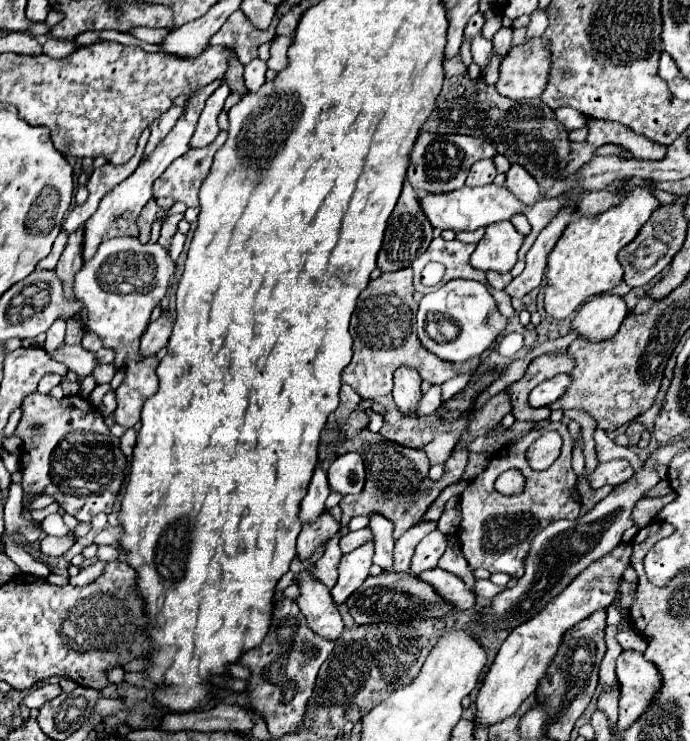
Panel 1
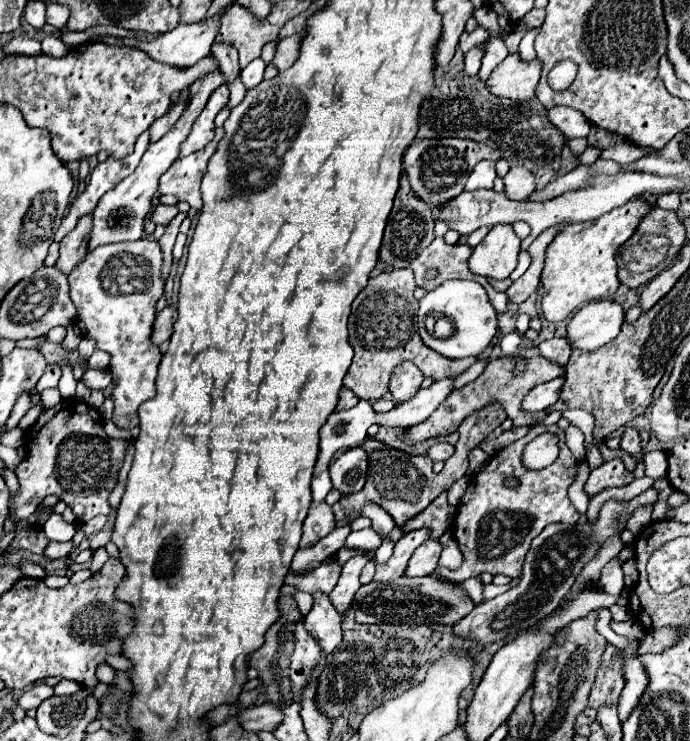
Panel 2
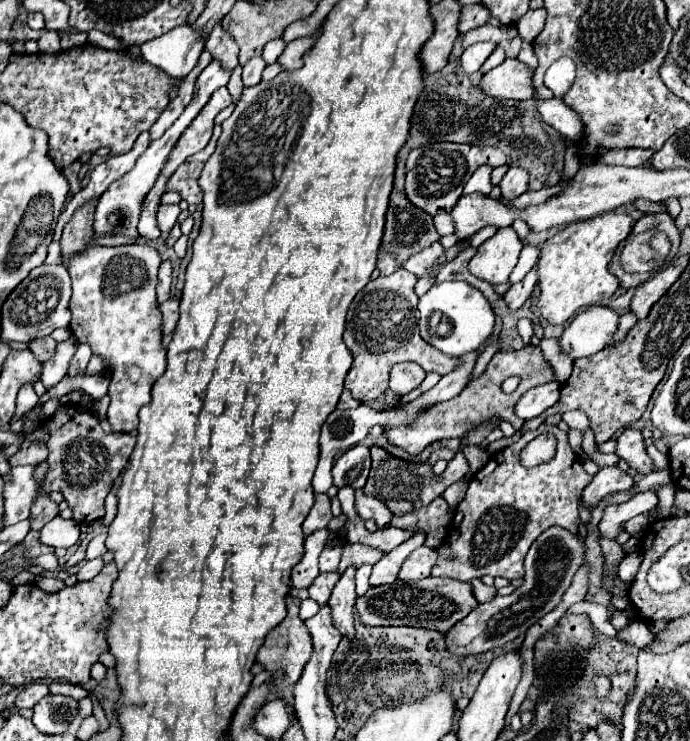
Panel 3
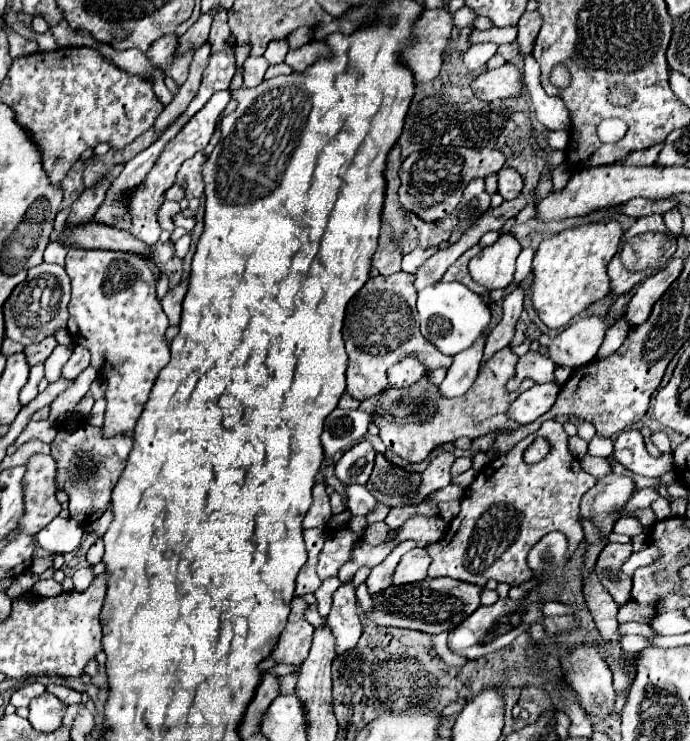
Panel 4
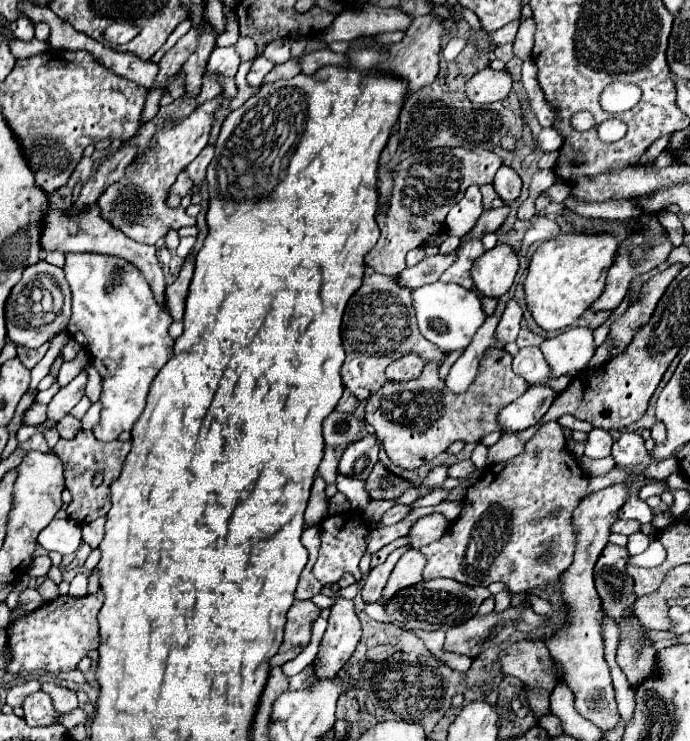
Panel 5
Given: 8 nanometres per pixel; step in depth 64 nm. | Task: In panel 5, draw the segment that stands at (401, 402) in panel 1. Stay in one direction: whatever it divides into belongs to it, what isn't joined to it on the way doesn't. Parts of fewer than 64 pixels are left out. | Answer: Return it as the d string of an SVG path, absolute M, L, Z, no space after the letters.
M406 354L402 358L398 358L396 362L392 362L386 368L386 378L388 380L396 380L396 382L404 382L404 380L412 380L416 376L420 376L424 368L424 362L420 356L416 354Z

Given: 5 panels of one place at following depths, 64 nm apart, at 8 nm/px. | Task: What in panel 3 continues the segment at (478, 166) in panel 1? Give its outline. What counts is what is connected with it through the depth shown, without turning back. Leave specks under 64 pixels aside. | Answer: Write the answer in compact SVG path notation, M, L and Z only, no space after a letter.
M484 164L484 168L478 168L478 170L472 174L472 178L466 182L464 194L472 194L472 192L490 194L490 190L492 190L492 182L490 182L492 170L494 170L494 168L488 168L488 164Z

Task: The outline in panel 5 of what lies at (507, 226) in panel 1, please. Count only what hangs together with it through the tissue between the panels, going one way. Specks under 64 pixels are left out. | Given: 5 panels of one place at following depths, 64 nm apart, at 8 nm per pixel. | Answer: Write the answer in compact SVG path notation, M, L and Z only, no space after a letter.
M498 244L486 250L472 266L472 280L484 296L502 296L514 284L518 272L518 254L510 244Z

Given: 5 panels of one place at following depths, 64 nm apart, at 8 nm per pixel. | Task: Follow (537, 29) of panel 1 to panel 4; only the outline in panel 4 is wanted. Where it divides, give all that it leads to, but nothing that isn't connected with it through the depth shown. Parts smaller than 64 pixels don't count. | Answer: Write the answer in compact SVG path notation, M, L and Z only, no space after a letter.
M532 54L524 56L524 82L530 94L532 110L536 112L536 118L548 128L548 130L564 130L572 132L572 118L566 110L562 98L548 98L546 92L540 86L540 64Z

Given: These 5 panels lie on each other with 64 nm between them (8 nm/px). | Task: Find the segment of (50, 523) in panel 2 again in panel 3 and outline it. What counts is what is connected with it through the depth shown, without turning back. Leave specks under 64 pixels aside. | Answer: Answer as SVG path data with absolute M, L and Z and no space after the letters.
M60 516L52 518L42 530L40 540L52 548L70 548L78 542L80 524L76 520L64 520Z

